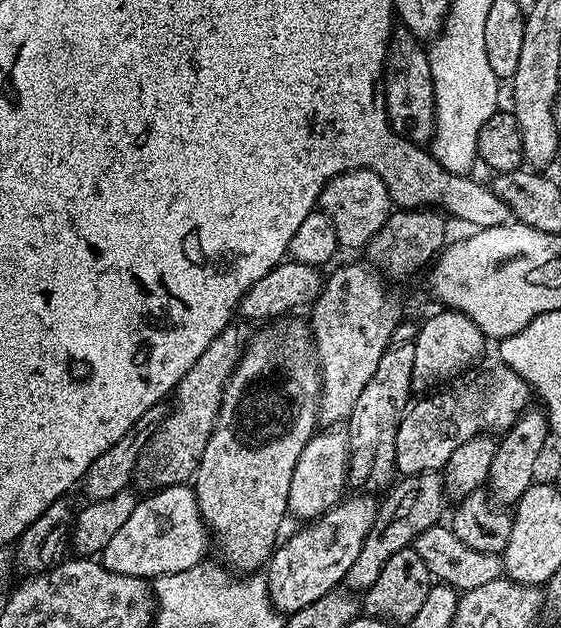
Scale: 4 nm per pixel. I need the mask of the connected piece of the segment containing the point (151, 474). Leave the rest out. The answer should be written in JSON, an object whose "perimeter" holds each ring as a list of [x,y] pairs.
{"perimeter":[[[232,325],[225,328],[209,345],[209,349],[205,349],[205,353],[193,361],[193,369],[189,369],[189,373],[185,373],[185,377],[181,377],[175,386],[170,400],[171,411],[169,407],[162,423],[152,430],[151,438],[137,459],[133,479],[136,484],[147,487],[143,489],[172,487],[178,483],[187,483],[194,476],[201,461],[201,453],[205,453],[205,445],[209,445],[209,437],[221,409],[225,385],[245,350],[245,337],[243,339],[237,327]]]}

